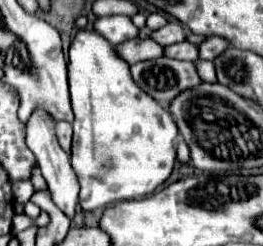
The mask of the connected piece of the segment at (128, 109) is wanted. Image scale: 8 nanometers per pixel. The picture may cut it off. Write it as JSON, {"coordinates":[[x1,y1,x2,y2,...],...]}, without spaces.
{"coordinates":[[81,29,69,47,69,91,75,111,73,121,73,153,71,165,77,173,81,195,79,207,83,211,93,211,109,203,139,199,153,193,169,175,175,163,175,139,177,125,167,109,163,109,153,97,145,95,137,83,133,83,129,65,121,59,115,47,101,37,97,31]]}

